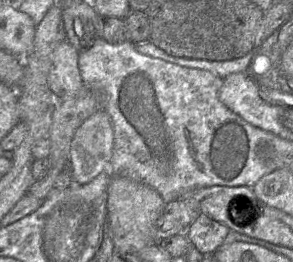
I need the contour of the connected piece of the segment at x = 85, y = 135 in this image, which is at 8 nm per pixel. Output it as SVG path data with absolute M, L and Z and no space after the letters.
M100 109L80 125L72 139L69 168L73 182L85 184L102 173L112 159L113 147L110 117Z

